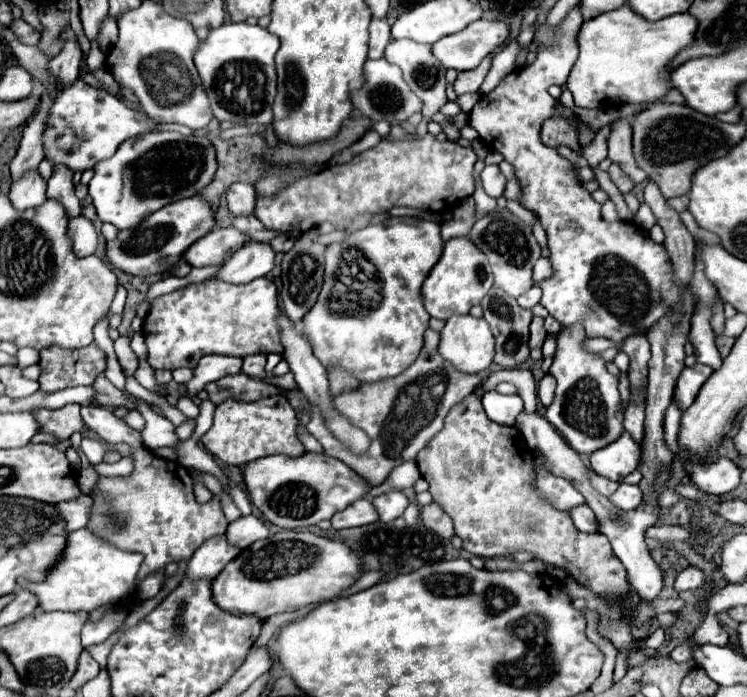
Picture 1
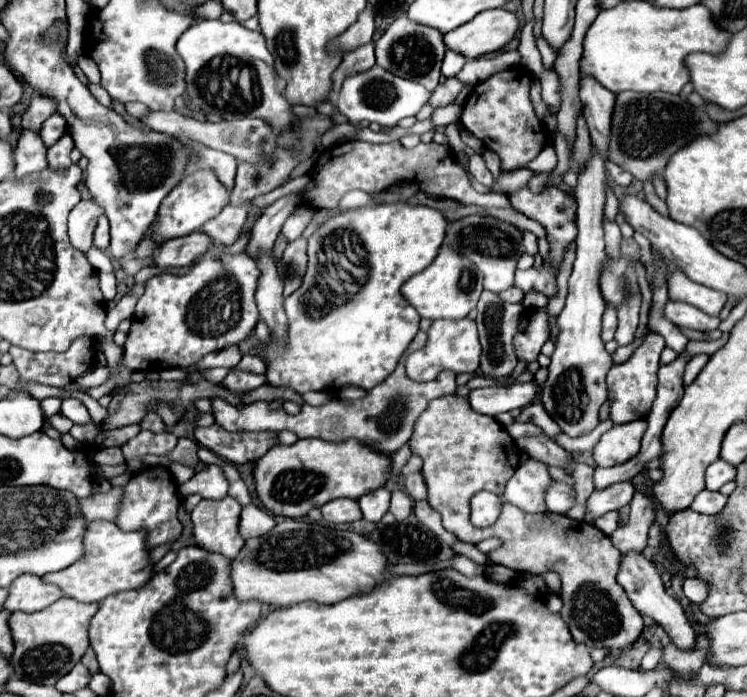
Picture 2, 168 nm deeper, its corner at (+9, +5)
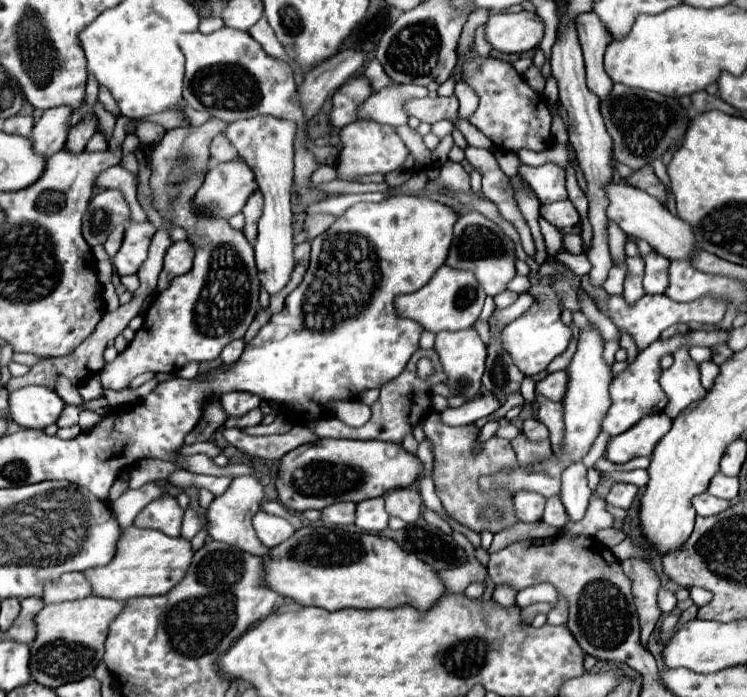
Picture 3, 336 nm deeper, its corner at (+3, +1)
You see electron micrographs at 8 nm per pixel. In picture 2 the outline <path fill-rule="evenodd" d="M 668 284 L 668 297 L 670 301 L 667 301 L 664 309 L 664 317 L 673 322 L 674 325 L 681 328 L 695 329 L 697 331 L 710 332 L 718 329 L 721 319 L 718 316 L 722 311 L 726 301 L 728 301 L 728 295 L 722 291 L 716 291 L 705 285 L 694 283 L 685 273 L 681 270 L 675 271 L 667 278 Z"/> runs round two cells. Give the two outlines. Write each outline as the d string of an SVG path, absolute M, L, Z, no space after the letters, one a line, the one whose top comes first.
M681 270L670 274L667 284L671 301L689 303L712 316L718 316L728 301L726 293L694 283Z
M667 301L664 317L681 328L710 332L718 329L721 319L719 316L709 315L694 305L685 302Z

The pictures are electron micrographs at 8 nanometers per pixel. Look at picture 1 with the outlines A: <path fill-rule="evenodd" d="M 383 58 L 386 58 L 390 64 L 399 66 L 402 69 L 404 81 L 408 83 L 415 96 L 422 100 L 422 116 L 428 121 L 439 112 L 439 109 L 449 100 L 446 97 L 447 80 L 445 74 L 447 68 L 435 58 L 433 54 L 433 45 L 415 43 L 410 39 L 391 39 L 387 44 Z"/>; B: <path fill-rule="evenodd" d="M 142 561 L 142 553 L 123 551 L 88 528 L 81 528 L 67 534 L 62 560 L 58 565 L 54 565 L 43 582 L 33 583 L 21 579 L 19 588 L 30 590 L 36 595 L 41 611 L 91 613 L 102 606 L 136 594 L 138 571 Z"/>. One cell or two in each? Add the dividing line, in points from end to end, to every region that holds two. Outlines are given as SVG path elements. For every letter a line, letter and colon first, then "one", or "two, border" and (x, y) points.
A: one
B: one

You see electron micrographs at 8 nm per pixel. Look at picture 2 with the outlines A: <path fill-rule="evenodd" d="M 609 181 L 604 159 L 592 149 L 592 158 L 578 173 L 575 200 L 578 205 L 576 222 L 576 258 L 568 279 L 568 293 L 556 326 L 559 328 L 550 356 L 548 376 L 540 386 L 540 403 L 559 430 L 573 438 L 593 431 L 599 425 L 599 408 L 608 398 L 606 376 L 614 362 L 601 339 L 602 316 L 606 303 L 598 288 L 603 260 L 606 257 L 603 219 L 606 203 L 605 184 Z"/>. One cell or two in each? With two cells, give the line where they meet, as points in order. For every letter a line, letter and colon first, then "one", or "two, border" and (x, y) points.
A: one

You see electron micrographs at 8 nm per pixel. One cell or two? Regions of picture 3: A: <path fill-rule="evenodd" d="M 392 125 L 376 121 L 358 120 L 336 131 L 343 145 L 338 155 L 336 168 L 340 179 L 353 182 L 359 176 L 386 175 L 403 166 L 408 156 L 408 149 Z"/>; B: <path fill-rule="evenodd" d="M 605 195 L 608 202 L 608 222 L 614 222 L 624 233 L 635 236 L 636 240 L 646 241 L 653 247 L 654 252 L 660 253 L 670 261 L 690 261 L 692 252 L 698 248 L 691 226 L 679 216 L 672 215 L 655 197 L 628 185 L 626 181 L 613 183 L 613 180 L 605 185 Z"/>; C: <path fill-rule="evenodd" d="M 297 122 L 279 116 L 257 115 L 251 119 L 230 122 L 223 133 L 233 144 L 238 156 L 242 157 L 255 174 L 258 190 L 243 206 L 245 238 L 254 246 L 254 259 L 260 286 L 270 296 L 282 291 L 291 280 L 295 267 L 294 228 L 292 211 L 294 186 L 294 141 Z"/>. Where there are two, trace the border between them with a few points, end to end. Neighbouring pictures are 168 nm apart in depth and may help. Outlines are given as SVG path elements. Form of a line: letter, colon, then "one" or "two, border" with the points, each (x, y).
A: one
B: one
C: two, border (257, 190), (261, 192), (263, 207), (257, 221), (257, 233), (253, 245)

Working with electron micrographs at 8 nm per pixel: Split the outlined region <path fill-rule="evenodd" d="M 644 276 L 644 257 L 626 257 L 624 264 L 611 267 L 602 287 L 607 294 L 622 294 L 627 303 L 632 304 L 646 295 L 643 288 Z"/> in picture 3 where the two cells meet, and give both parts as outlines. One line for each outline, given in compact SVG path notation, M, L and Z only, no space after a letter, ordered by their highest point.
M640 255L626 257L626 277L624 279L623 297L627 303L635 303L639 298L646 295L643 288L645 276L645 260Z
M626 264L620 266L613 266L608 271L607 279L602 287L607 294L622 294L624 293L624 279L626 277Z

